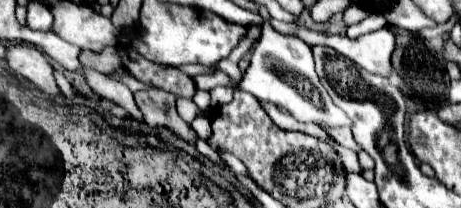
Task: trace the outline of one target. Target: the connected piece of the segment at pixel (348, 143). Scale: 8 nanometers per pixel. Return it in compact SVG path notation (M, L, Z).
M320 125L330 137L334 137L340 145L344 145L344 147L355 151L358 153L361 151L361 147L355 141L352 131L349 127L324 127L324 125Z

